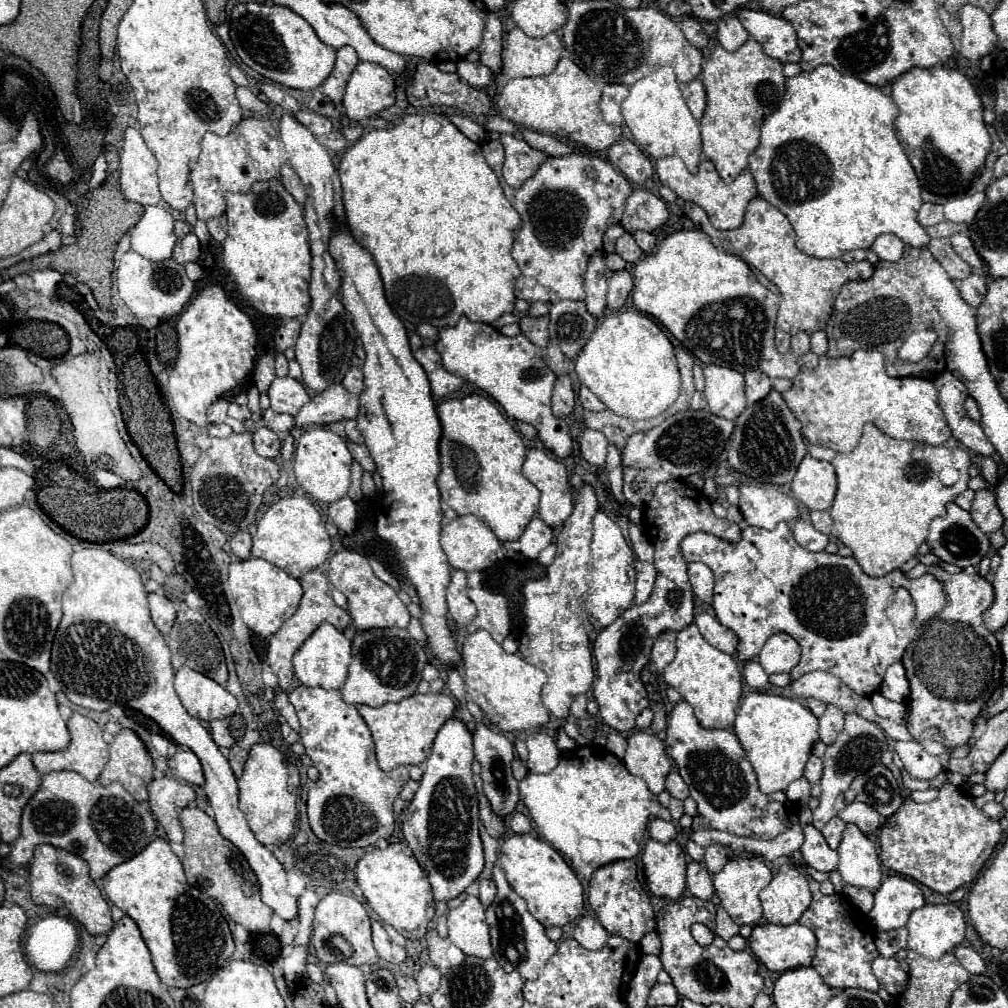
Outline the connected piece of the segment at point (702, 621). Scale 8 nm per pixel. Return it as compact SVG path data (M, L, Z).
M699 613L694 618L695 625L698 625L702 637L716 647L718 651L724 651L728 655L736 655L736 645L738 645L738 635L724 627L714 615L710 613Z

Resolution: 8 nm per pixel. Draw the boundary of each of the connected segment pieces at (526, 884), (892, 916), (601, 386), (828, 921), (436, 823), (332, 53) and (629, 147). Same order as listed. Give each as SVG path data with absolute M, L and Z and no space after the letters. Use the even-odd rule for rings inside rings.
M512 835L502 843L498 863L504 869L512 889L528 903L528 911L544 927L564 927L580 917L584 909L582 883L574 869L564 861L560 851L556 851L548 841L532 835Z
M902 875L884 877L882 885L874 893L874 899L876 903L868 915L880 931L904 927L910 913L926 903L922 889Z
M640 311L604 315L576 357L576 375L608 409L628 419L652 419L680 395L675 348L664 329Z
M808 877L810 889L812 889L812 903L800 917L800 923L810 927L818 939L818 949L812 959L812 967L824 977L824 981L832 989L846 989L846 987L860 987L868 991L878 991L880 983L874 977L870 963L878 957L878 949L874 945L874 935L868 931L862 931L856 923L854 911L848 907L846 899L840 893L834 895L822 895L818 881Z
M456 717L448 719L434 739L432 755L424 763L424 775L420 779L420 787L412 797L406 809L406 817L402 821L404 839L408 847L414 851L420 867L426 871L436 901L448 901L452 897L458 897L484 869L484 851L478 835L478 791L472 781L472 763L474 763L472 733L460 719Z
M238 3L230 17L230 37L240 59L274 83L294 89L314 89L330 73L336 61L336 49L324 45L310 23L288 7L270 3Z
M628 139L616 141L608 149L608 161L636 185L644 185L654 175L652 159Z

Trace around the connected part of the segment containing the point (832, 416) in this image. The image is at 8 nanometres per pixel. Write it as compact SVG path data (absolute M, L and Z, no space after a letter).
M858 349L850 357L820 357L816 369L800 369L800 373L792 379L792 387L784 393L784 401L792 409L792 413L802 423L802 435L814 445L830 447L840 453L852 451L862 435L862 425L866 421L874 423L882 433L894 439L906 441L924 441L930 445L942 445L950 439L950 429L946 425L944 413L938 405L936 387L932 381L922 377L890 377L884 369L884 357L878 351Z

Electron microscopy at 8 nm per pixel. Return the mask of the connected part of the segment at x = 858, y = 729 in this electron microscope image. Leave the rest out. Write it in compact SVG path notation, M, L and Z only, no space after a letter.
M848 713L846 715L846 723L842 733L836 737L836 741L832 745L826 747L826 753L822 757L824 761L824 775L820 779L820 787L822 787L822 795L820 795L820 805L818 809L814 809L814 827L816 829L824 829L824 825L838 815L844 809L844 801L842 795L844 791L850 787L850 783L864 771L868 771L872 765L880 763L880 755L888 749L886 743L886 735L882 731L880 725L856 715L856 713Z

